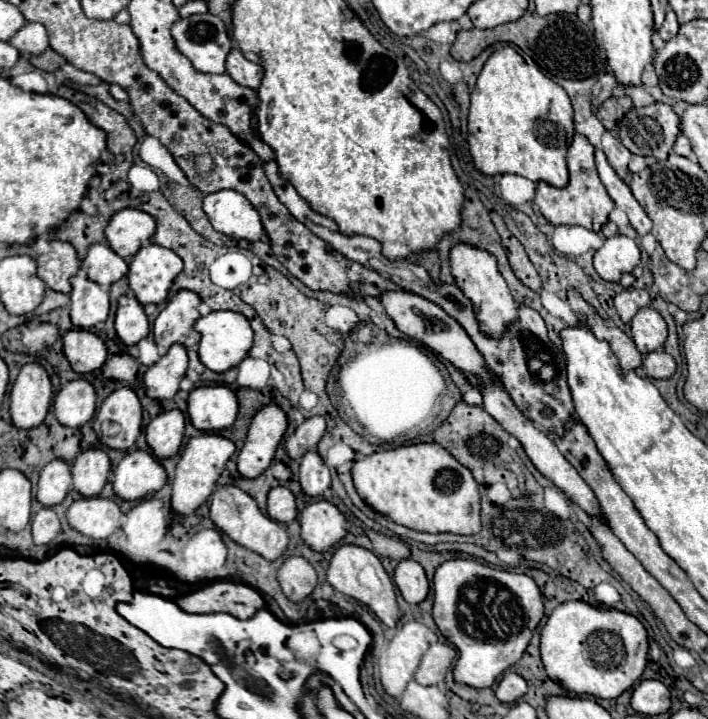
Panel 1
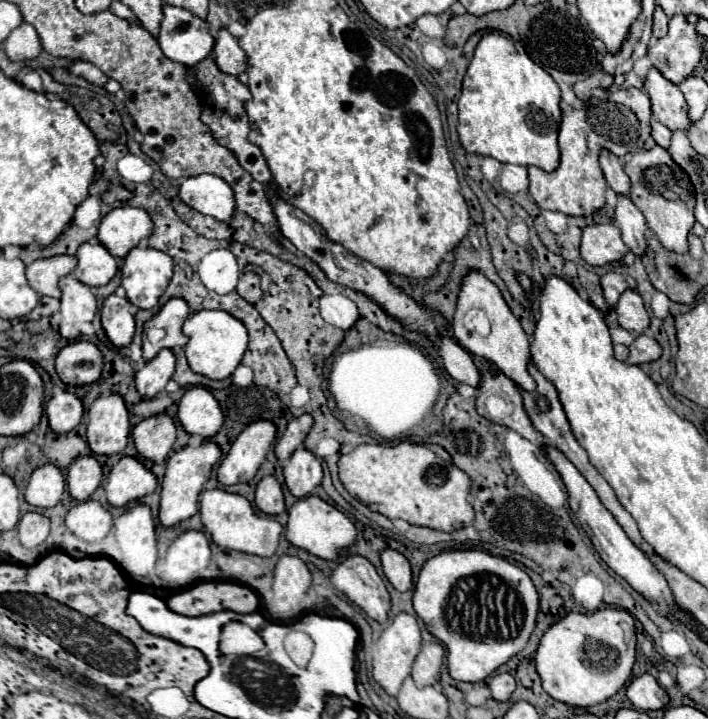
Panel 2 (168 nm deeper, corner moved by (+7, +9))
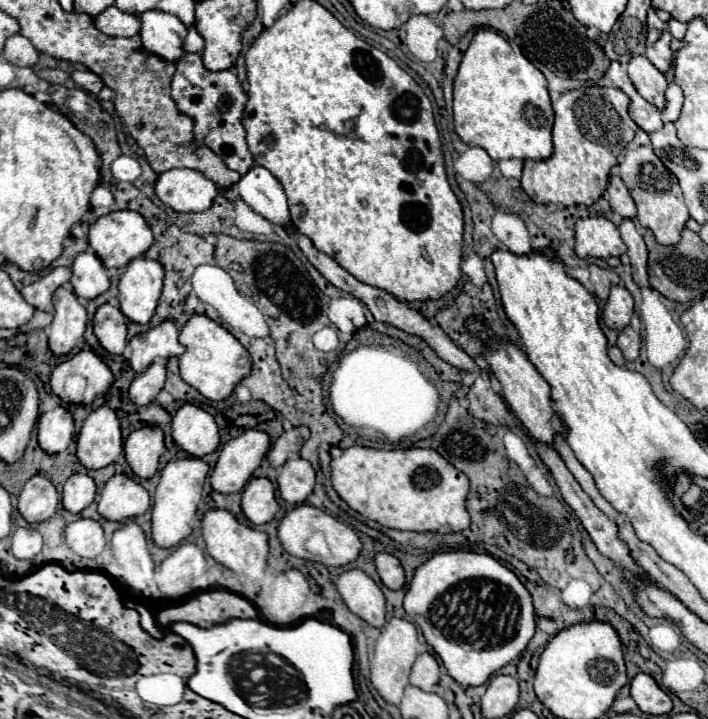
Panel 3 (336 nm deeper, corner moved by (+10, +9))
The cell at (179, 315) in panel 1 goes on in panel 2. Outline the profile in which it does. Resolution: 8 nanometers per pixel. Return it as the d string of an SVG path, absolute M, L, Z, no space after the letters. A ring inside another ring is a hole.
M171 298L163 308L145 322L143 332L143 358L151 360L161 348L185 346L187 336L181 332L185 318L191 314L189 304L183 298Z

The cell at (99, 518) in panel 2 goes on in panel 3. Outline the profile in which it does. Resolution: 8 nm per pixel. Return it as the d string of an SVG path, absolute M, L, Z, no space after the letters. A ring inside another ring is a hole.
M80 518L66 528L66 544L72 552L76 552L82 558L96 558L104 546L104 530L96 520Z

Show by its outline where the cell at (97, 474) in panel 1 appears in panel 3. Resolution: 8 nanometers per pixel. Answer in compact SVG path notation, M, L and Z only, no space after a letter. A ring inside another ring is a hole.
M74 474L62 490L62 506L70 514L80 514L96 498L96 484L88 474Z

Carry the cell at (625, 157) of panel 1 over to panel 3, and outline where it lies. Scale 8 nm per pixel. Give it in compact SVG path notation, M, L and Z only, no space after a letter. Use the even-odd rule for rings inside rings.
M618 176L610 180L606 194L608 194L608 202L614 212L618 212L622 218L630 218L630 220L636 218L636 204L634 204L628 188L624 186L624 182Z

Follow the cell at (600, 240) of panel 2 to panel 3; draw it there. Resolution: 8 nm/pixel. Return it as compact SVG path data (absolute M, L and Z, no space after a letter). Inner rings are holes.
M580 218L576 222L576 254L580 258L594 256L594 258L608 258L608 256L622 256L626 252L624 242L616 224L608 218Z

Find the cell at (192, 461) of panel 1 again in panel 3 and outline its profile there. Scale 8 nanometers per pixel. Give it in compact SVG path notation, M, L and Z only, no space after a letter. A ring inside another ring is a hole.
M200 458L174 460L164 466L160 482L154 492L154 508L152 508L152 542L158 548L174 548L192 534L196 512L202 502L202 486L206 476L208 476L208 464Z

